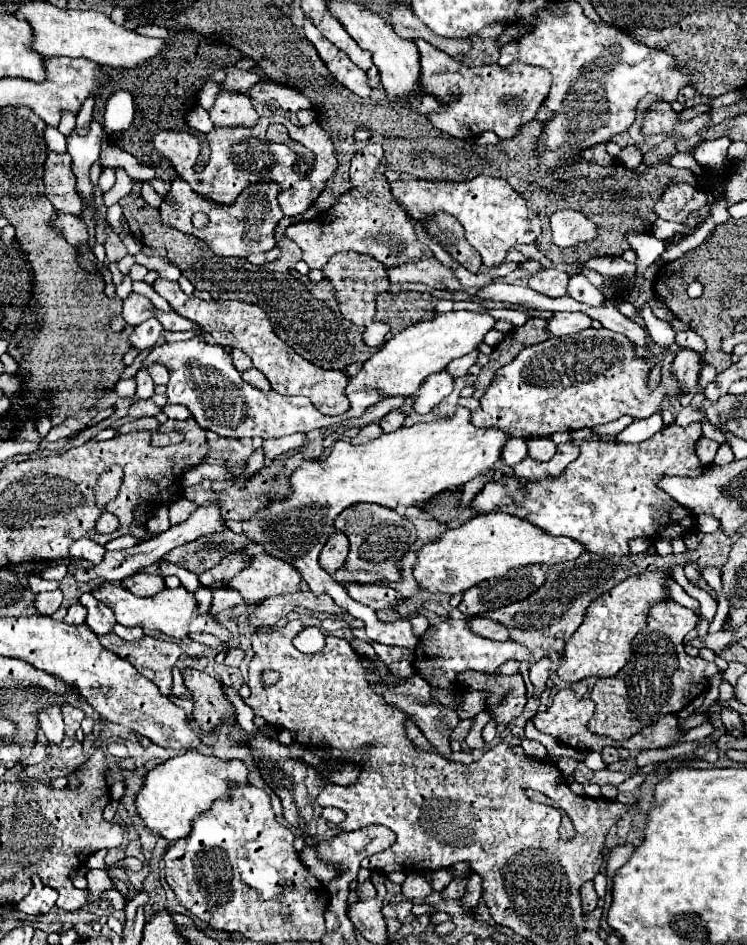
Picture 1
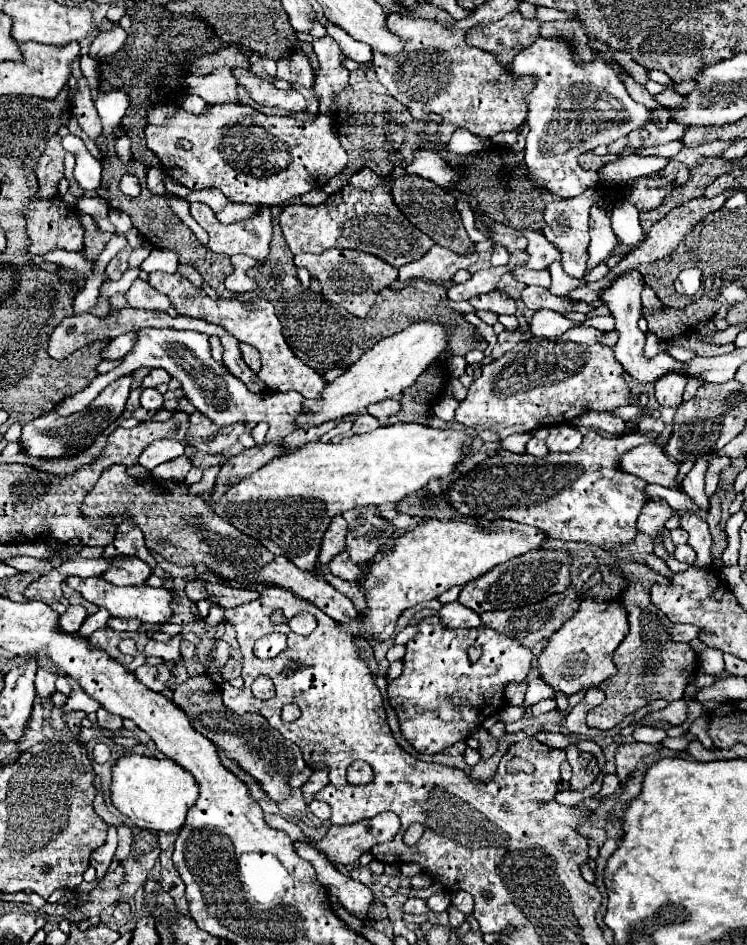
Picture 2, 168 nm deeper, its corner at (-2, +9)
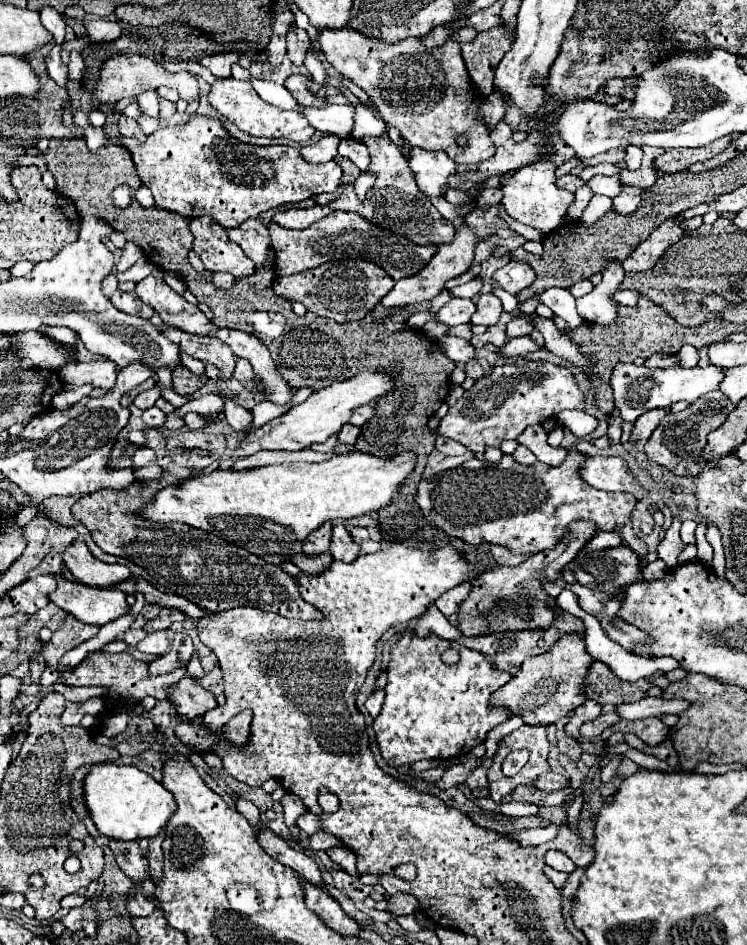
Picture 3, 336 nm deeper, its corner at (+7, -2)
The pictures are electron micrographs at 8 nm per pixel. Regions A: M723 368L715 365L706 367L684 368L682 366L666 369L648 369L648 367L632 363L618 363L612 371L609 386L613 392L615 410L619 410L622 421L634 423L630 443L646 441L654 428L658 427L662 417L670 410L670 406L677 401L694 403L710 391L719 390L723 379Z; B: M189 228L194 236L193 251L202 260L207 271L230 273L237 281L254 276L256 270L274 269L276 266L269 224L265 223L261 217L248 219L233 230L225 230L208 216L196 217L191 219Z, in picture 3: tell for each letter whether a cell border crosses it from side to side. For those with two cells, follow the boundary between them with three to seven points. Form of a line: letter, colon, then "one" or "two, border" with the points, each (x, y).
A: two, border (667, 410), (647, 410), (634, 423)
B: two, border (227, 230), (228, 237), (241, 248), (245, 256), (254, 263), (256, 269)

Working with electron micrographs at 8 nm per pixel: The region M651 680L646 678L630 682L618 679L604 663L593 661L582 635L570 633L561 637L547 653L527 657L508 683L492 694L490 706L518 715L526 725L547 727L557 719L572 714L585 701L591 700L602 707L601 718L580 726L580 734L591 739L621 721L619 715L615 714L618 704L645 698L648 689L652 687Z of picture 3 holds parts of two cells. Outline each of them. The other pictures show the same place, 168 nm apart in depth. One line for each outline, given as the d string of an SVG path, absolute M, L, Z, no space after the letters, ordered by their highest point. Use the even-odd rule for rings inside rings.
M564 635L547 653L527 657L508 683L492 694L490 706L518 715L526 725L532 727L554 724L557 719L572 714L576 707L587 701L583 687L592 662L582 635Z
M593 661L586 673L583 688L587 700L600 704L602 715L597 720L583 723L580 734L586 739L598 737L607 727L620 722L619 715L615 714L616 706L645 698L648 689L652 687L651 680L646 678L635 682L623 681L604 663Z

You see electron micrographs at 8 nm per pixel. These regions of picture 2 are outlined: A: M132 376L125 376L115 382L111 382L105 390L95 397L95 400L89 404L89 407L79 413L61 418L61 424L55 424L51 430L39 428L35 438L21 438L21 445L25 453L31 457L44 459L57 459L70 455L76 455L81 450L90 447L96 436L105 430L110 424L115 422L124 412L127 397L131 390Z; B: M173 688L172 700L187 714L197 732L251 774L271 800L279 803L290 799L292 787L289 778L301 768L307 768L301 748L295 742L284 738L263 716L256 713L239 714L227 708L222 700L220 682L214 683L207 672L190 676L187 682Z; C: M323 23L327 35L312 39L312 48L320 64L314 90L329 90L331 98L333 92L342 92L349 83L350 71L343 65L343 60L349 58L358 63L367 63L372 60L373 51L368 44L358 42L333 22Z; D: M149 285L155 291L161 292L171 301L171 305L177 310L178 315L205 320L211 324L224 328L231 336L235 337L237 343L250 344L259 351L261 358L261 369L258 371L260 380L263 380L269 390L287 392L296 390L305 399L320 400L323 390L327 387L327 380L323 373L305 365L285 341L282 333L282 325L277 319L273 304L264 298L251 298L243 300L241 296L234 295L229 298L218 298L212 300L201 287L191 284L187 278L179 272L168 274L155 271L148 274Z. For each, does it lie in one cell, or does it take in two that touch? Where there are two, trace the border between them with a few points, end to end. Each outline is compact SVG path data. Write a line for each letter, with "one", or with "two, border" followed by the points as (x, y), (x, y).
A: one
B: one
C: two, border (327, 35), (334, 40), (346, 57)
D: one

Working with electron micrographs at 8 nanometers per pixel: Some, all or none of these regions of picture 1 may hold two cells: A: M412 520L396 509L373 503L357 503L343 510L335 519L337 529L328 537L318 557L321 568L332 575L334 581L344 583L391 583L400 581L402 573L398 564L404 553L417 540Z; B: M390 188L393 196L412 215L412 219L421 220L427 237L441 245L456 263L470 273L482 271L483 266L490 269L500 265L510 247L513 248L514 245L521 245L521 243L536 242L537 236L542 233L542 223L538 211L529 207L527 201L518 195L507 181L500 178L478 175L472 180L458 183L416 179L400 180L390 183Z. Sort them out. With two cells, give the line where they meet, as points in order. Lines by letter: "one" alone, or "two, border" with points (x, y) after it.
A: two, border (337, 530), (340, 530), (345, 535), (348, 541), (348, 552), (344, 562), (333, 575)
B: two, border (420, 219), (428, 213), (448, 212), (464, 229), (464, 238), (480, 254), (484, 265)

